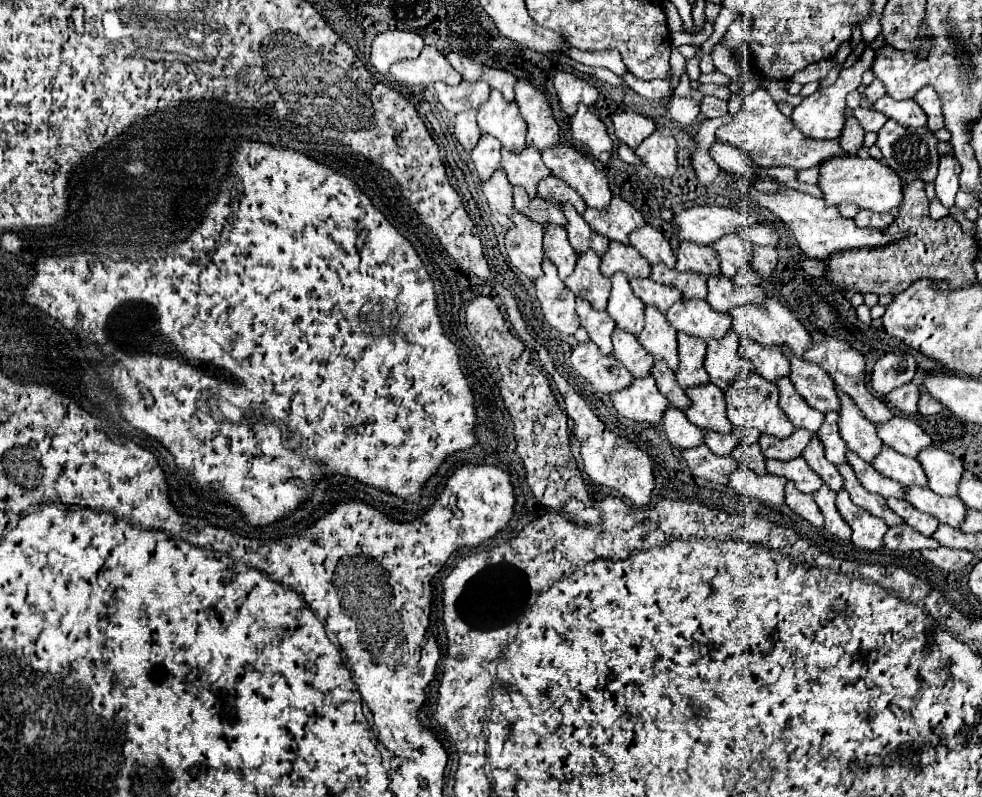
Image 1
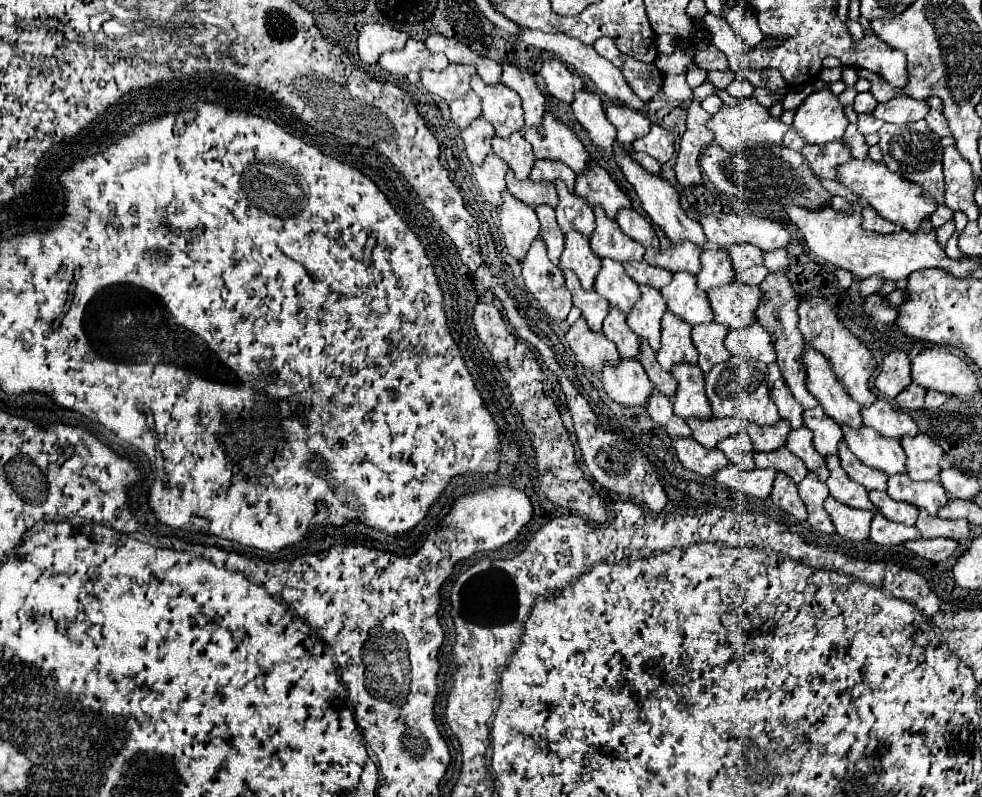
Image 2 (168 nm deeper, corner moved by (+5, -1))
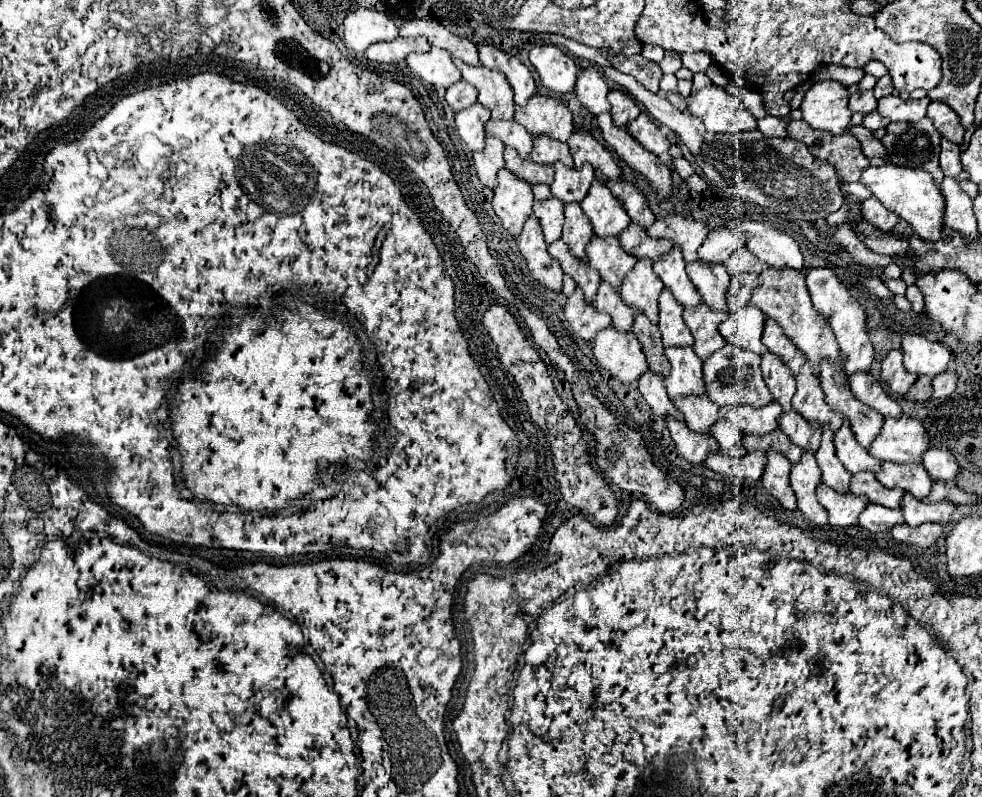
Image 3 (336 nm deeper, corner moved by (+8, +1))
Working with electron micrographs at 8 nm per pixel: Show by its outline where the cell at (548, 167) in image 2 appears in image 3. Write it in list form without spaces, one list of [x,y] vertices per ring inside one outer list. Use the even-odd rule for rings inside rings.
[[[548,135],[534,137],[534,147],[530,151],[530,159],[536,163],[556,163],[562,161],[564,165],[572,167],[572,155],[566,143],[560,143],[556,139],[548,139]]]

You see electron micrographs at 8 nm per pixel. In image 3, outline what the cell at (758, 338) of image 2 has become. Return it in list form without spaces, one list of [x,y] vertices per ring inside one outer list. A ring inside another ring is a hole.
[[[744,307],[728,315],[726,321],[720,323],[720,335],[734,345],[750,349],[758,355],[766,353],[768,349],[762,345],[762,329],[764,329],[764,313],[758,307]]]

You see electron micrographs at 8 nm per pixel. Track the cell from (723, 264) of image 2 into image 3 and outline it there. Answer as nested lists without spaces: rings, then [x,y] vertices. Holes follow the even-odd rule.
[[[720,227],[716,231],[710,231],[706,241],[700,245],[698,255],[704,263],[716,265],[724,263],[740,247],[746,247],[744,231],[728,231],[728,227]]]

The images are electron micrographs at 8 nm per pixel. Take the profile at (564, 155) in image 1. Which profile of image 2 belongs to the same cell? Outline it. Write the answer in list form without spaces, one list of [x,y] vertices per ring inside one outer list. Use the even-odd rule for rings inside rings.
[[[545,113],[539,129],[525,127],[525,139],[533,145],[533,153],[537,159],[561,161],[571,167],[577,175],[587,173],[589,153],[583,143],[575,137],[575,133],[557,121],[551,113]]]

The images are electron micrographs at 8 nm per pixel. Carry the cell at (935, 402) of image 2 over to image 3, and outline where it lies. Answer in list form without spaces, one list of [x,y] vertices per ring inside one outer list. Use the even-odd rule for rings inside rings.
[[[954,369],[944,371],[944,375],[936,375],[936,379],[932,381],[934,397],[948,397],[956,389],[956,381],[958,381],[958,375]]]

